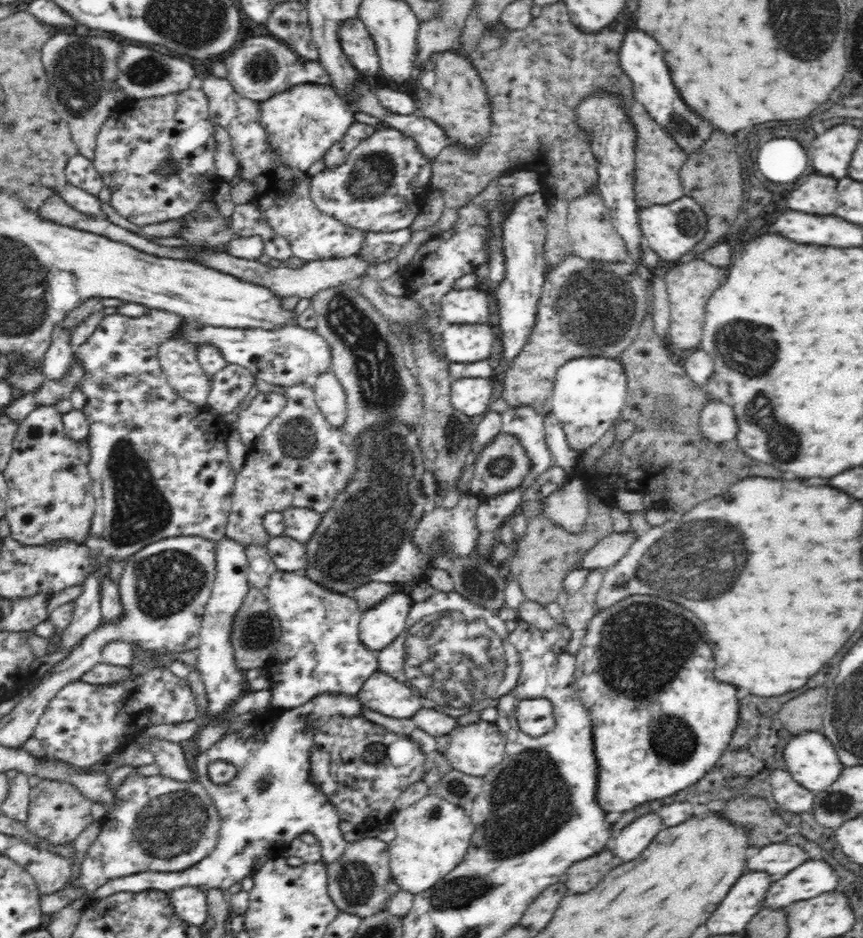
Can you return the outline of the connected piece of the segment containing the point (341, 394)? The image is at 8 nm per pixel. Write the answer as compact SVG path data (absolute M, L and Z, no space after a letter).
M329 370L318 376L313 393L318 408L328 424L341 430L346 422L347 396L336 375Z

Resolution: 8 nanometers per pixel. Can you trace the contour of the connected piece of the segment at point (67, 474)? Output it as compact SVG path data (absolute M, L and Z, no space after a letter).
M38 406L22 422L19 422L13 440L10 460L3 470L8 487L5 518L10 525L10 535L24 546L44 546L56 540L73 540L85 544L90 532L90 520L94 516L94 495L91 492L91 480L85 474L80 460L80 448L65 431L61 414L55 406Z

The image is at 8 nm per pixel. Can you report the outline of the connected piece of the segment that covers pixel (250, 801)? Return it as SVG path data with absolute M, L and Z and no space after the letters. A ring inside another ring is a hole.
M320 694L296 709L266 712L257 717L249 727L243 731L234 731L220 738L212 748L200 753L196 758L195 779L202 785L208 796L212 799L220 817L220 830L217 844L206 859L200 863L180 870L180 872L139 872L122 878L108 880L90 894L90 900L106 898L118 892L144 892L144 890L159 890L170 892L180 887L194 887L204 892L210 889L220 889L222 892L236 882L242 882L247 876L255 872L270 860L280 856L280 852L291 844L292 840L300 834L312 833L322 846L322 860L327 864L338 860L344 850L349 846L340 831L341 814L337 808L326 799L326 795L308 782L310 770L310 748L314 745L315 732L320 724L330 720L332 716L358 717L363 705L357 696L344 696L343 694ZM212 762L230 762L236 767L236 776L226 784L214 784L208 777L208 766Z

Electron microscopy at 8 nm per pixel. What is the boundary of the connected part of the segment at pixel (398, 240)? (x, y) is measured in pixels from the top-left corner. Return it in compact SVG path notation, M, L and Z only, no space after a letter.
M411 228L395 232L368 232L359 251L360 257L373 267L397 259L397 254L410 242L411 236Z

